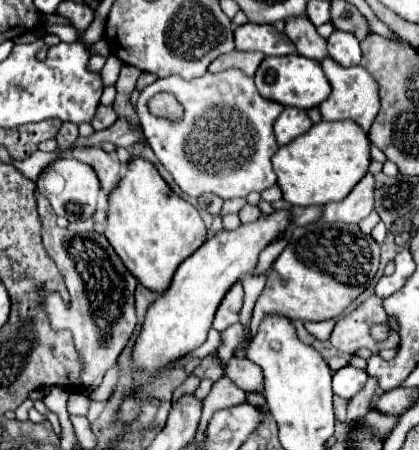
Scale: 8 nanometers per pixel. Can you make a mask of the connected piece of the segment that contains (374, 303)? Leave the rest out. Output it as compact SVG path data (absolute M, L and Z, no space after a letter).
M371 295L367 301L363 301L357 309L341 317L331 333L331 343L343 351L343 353L355 353L363 347L371 349L373 353L379 353L383 349L395 349L399 345L399 333L393 327L387 341L375 343L369 335L371 323L387 323L387 313L383 309L383 299L377 295Z

